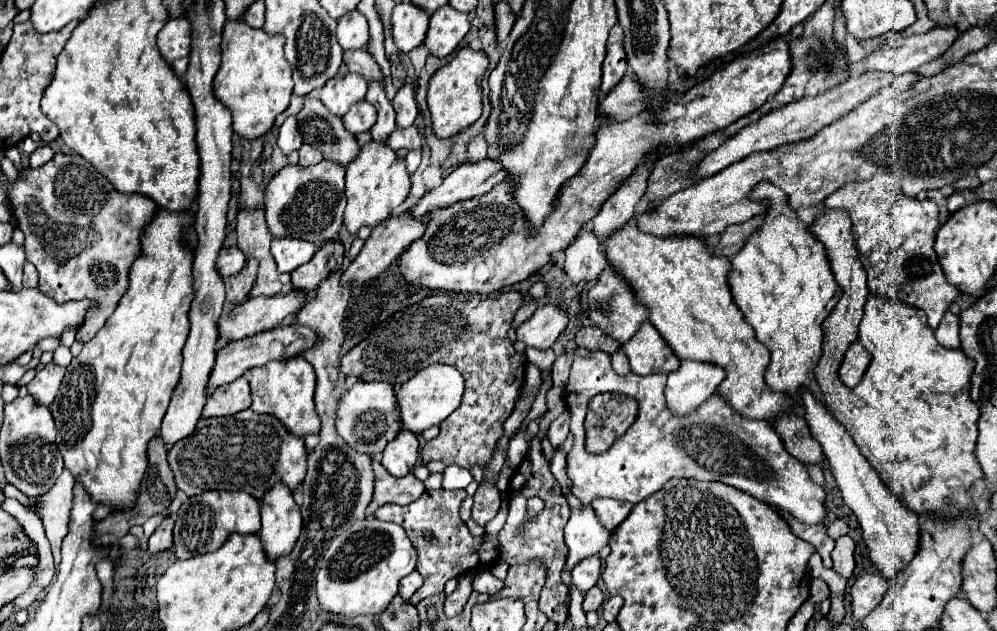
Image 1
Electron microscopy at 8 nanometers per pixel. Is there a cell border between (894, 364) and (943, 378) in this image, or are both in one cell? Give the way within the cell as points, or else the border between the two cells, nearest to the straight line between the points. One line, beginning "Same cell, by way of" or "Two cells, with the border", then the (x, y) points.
Same cell, by way of (944, 365)

